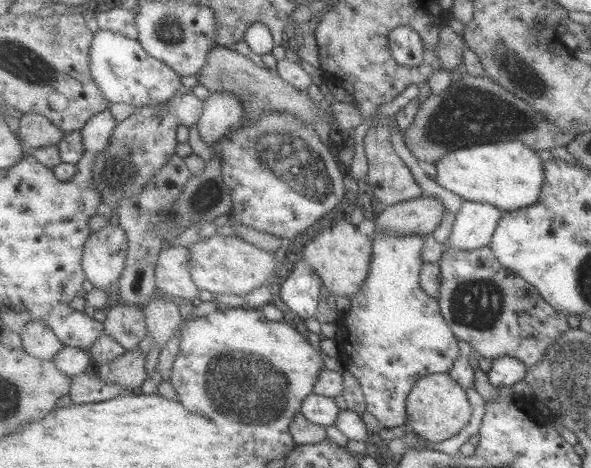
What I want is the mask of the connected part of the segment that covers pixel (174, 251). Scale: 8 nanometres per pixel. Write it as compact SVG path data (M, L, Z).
M172 246L162 251L156 270L158 289L167 297L187 299L193 303L198 301L201 288L194 281L194 273L191 270L191 248L187 246Z

